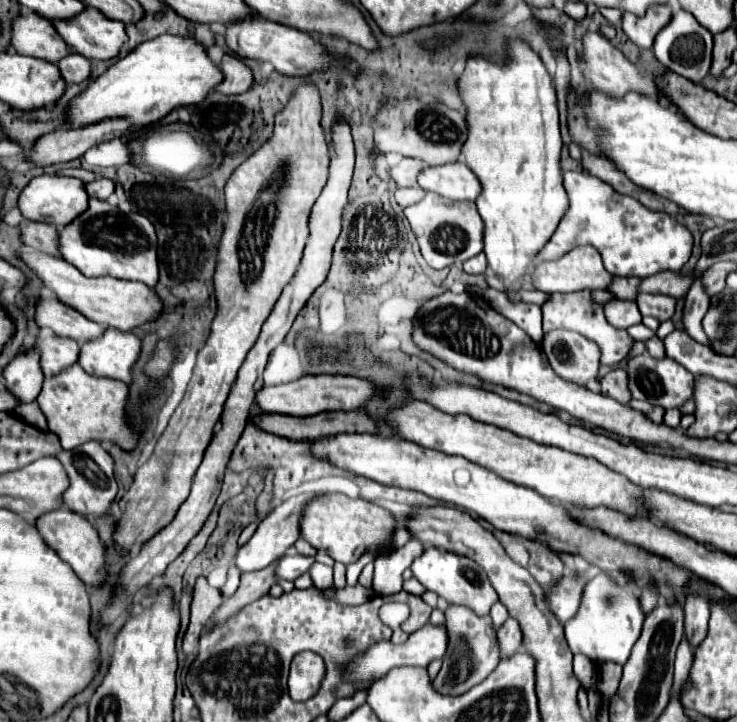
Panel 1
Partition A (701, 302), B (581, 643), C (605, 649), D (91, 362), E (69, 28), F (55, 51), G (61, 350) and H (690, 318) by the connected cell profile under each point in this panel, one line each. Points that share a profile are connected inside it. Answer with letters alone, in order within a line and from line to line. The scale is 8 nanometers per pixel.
A H
B C
D
E
F
G

